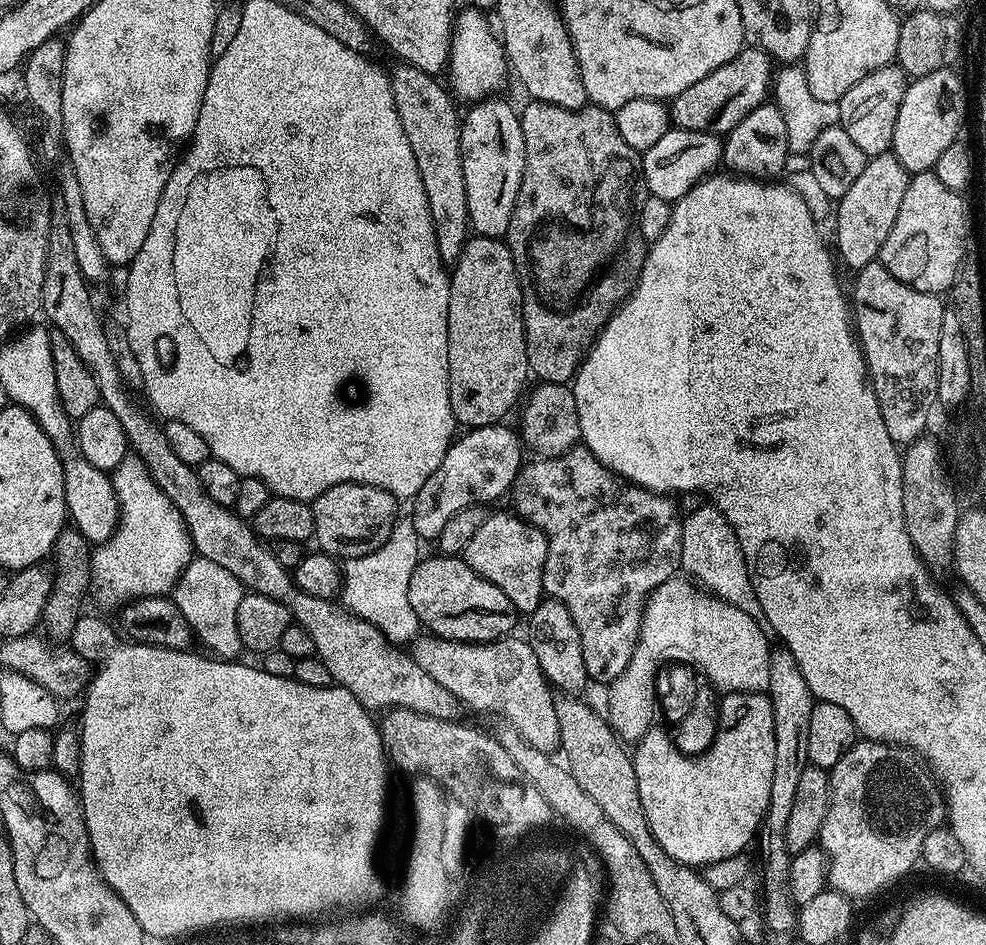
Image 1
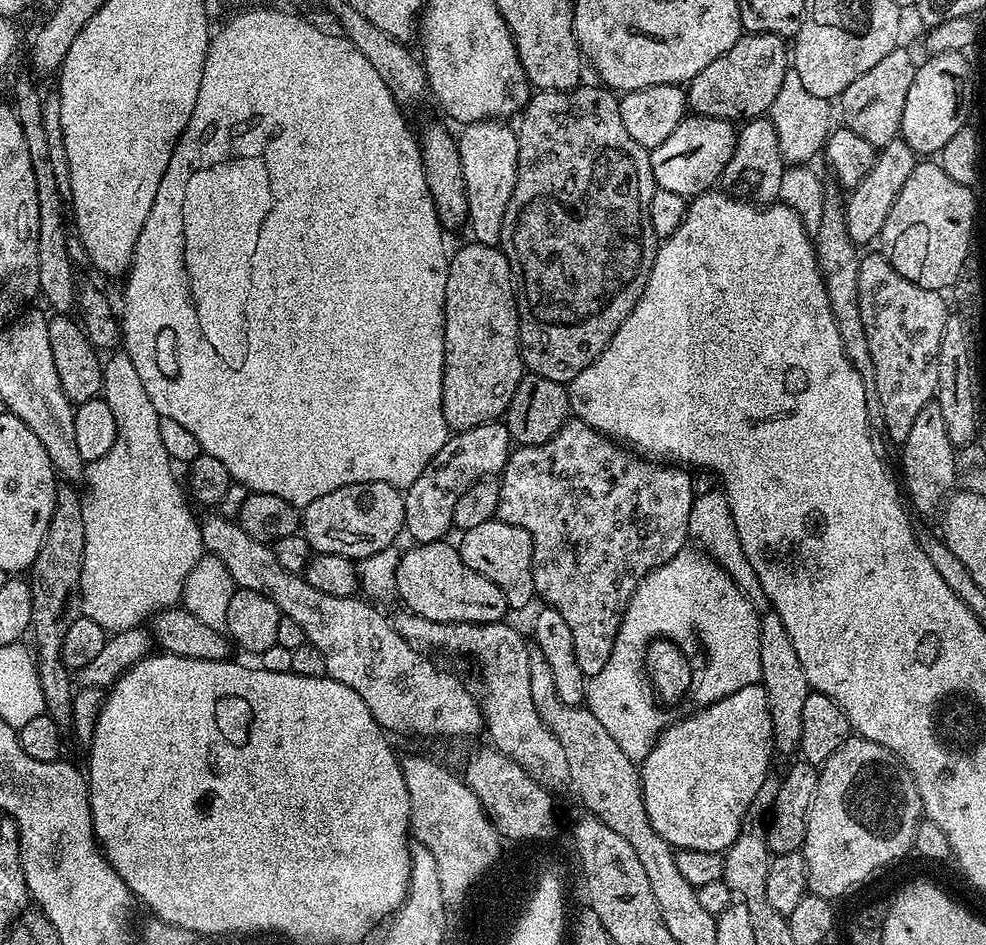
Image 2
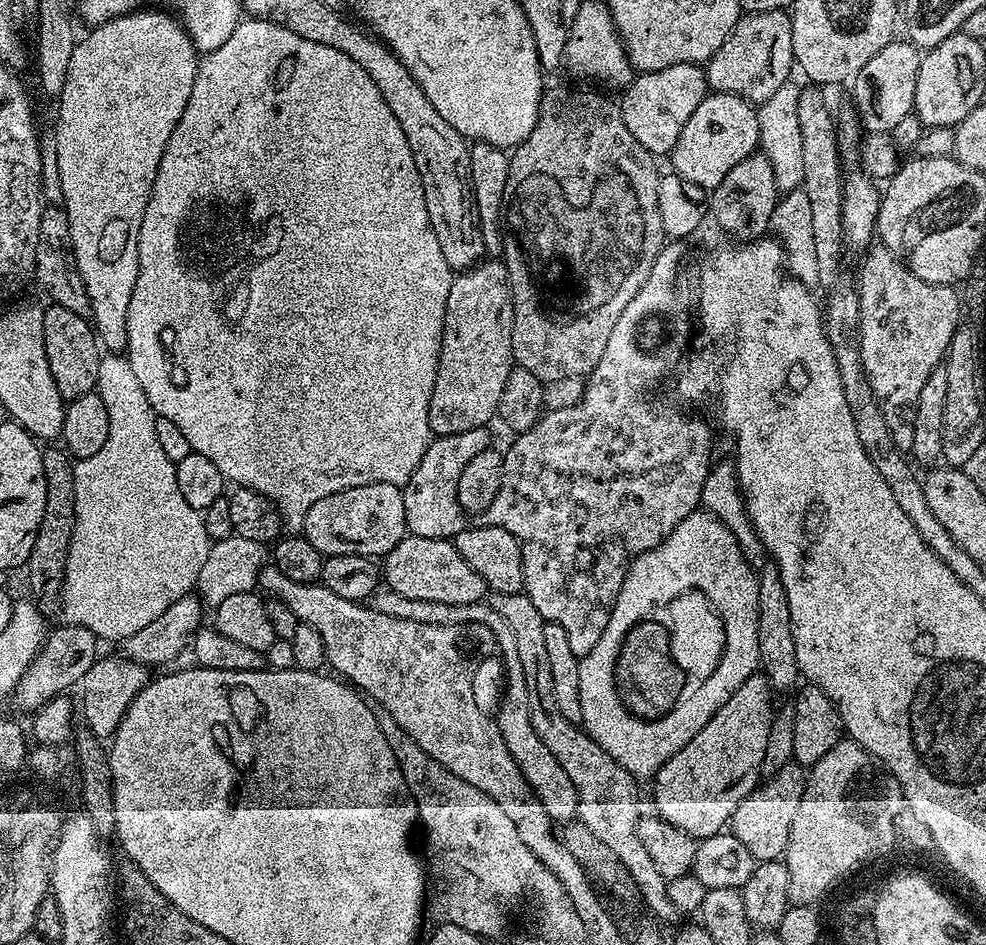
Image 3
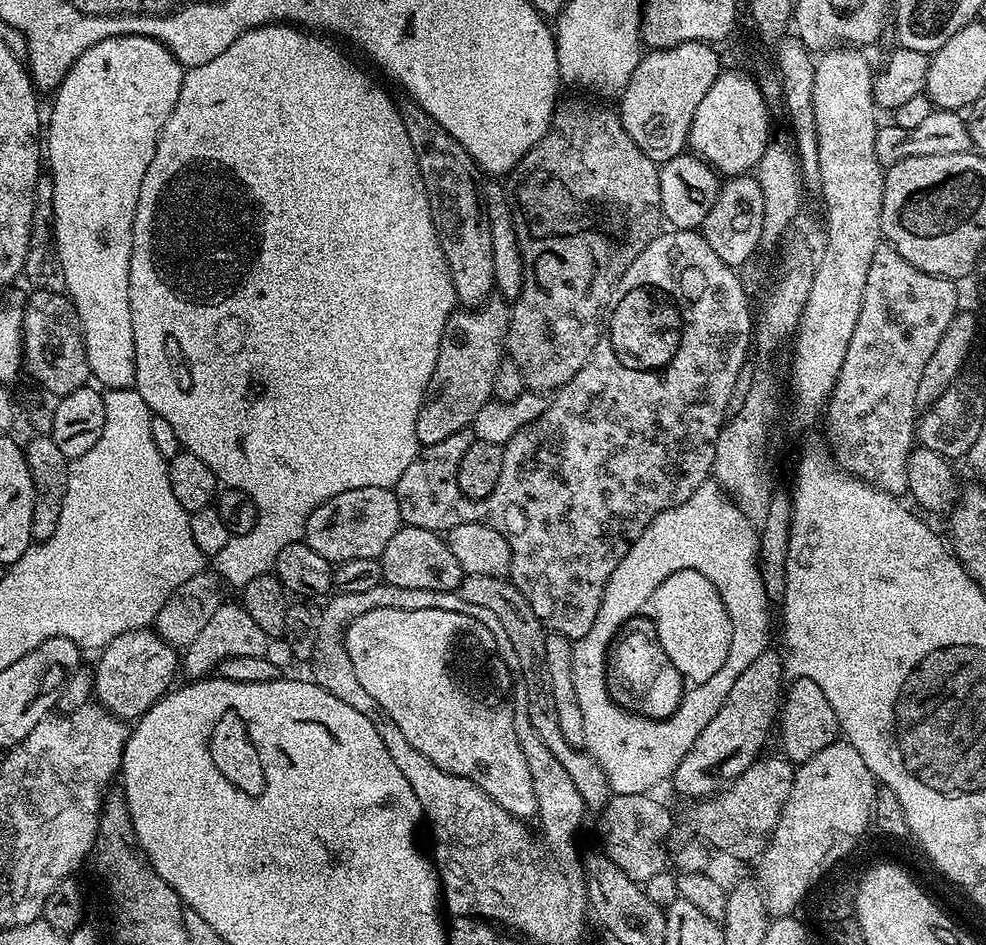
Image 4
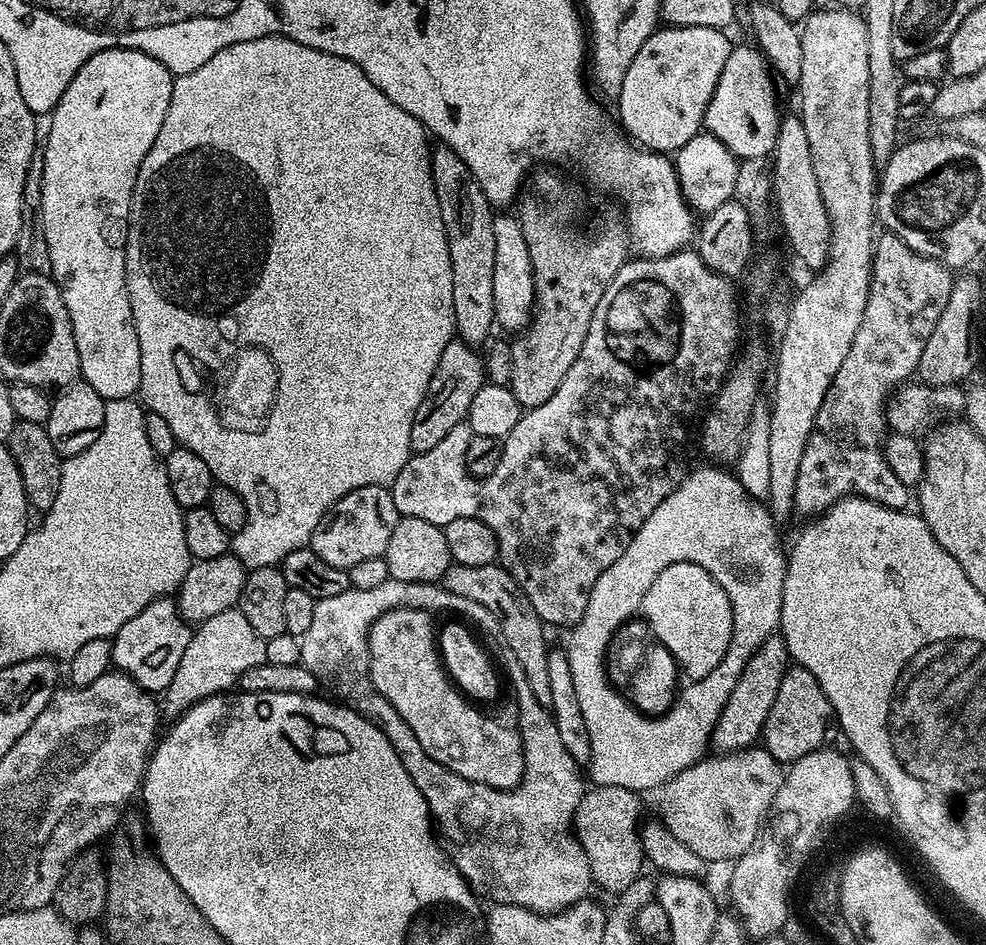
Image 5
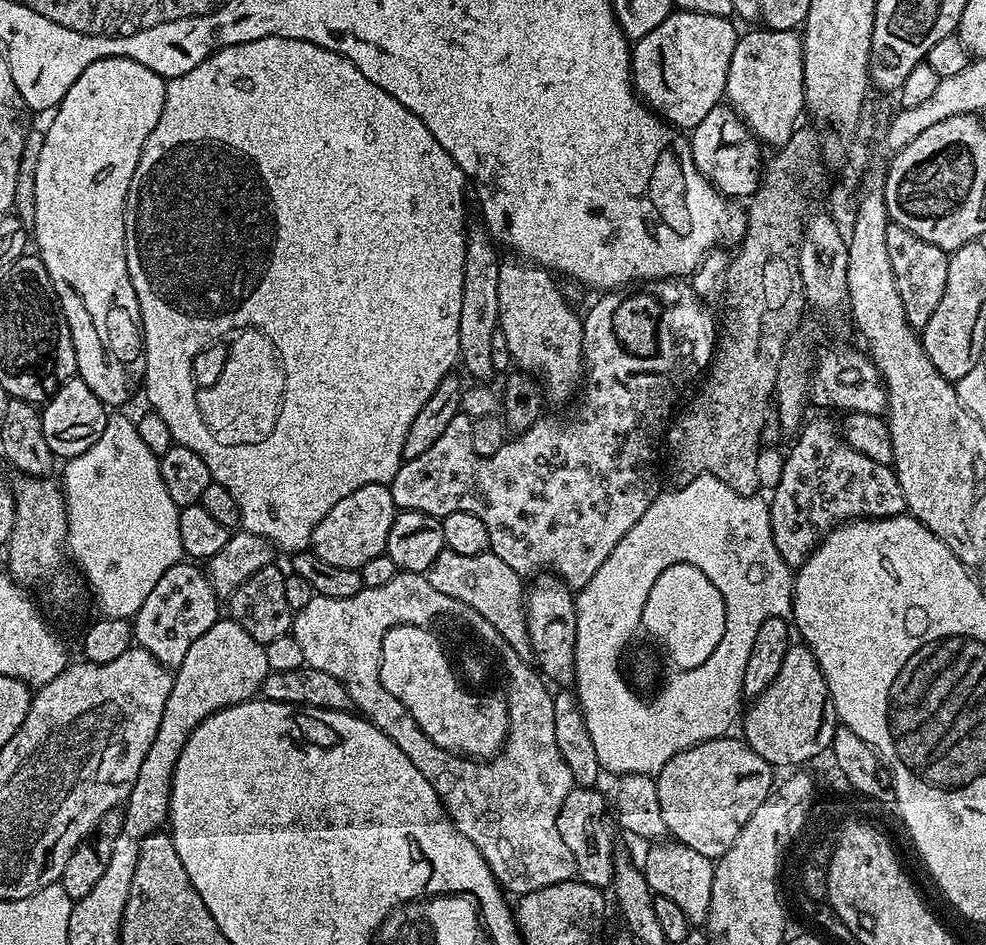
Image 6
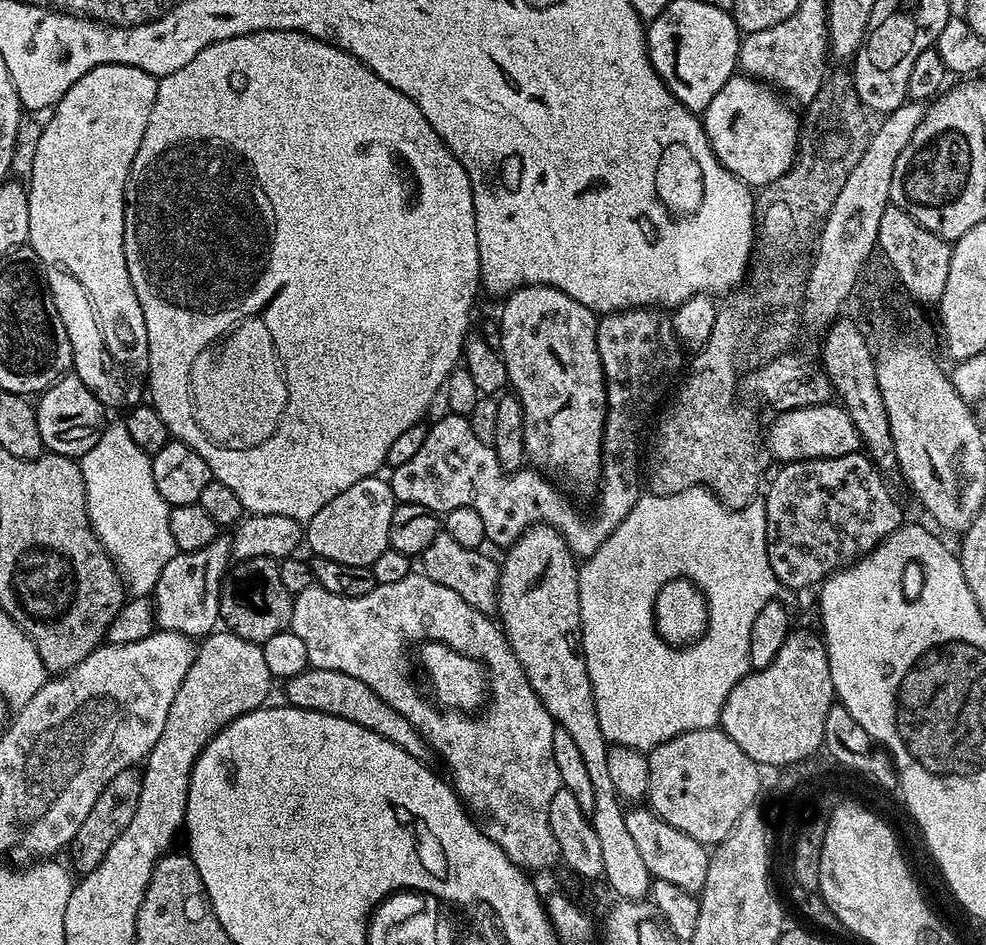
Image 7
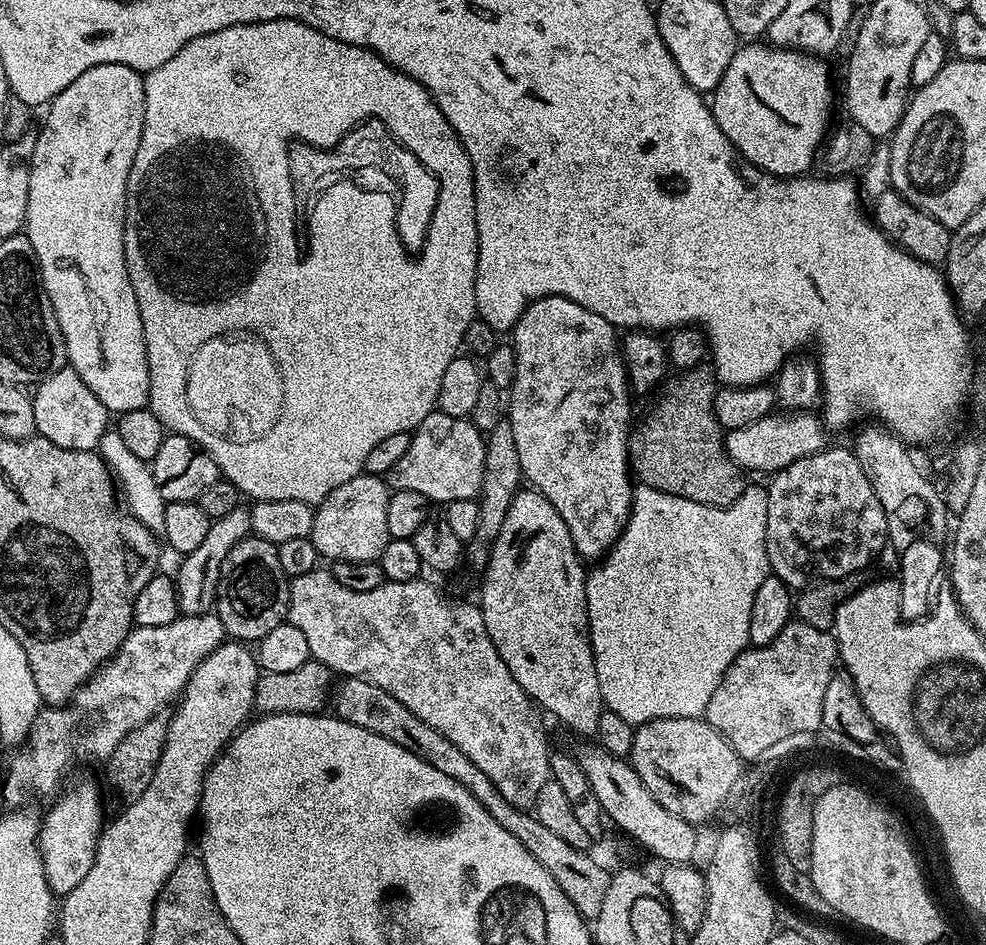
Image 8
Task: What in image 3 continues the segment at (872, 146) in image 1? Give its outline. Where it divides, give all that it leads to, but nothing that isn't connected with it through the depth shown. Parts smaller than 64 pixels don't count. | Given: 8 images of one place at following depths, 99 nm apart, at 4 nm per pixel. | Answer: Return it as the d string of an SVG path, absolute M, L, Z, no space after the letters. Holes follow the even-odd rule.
M894 38L851 81L854 109L863 131L892 133L902 118L913 115L914 90L918 86L918 66L922 52L907 38Z

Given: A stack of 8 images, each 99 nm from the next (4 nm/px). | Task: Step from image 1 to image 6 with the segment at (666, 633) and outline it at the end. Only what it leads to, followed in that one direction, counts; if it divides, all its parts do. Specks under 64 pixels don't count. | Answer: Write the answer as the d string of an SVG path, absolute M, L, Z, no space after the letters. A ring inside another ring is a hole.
M696 474L691 479L692 481L689 484L684 484L681 488L674 489L673 492L668 492L668 490L661 491L655 502L650 506L650 510L646 510L646 514L642 514L642 518L638 518L638 522L634 522L634 526L630 526L630 530L622 538L622 542L618 542L618 546L614 546L614 550L610 550L610 558L606 558L606 562L602 562L602 566L598 566L598 571L594 573L594 578L590 578L590 582L586 582L586 586L579 589L574 596L576 602L576 645L574 646L576 675L574 677L574 695L580 705L580 712L584 715L586 730L590 730L590 738L594 741L594 754L598 754L598 762L601 769L605 773L613 772L613 777L616 778L626 774L642 774L643 776L655 777L656 773L662 770L662 766L666 766L666 762L670 762L670 758L674 758L674 754L678 754L682 750L690 750L690 746L698 746L702 742L719 740L720 737L729 735L733 731L731 729L732 723L735 720L737 723L738 720L736 707L739 706L740 700L742 701L742 693L744 691L742 674L746 674L746 661L750 658L750 649L754 646L754 638L758 635L762 622L766 622L766 618L787 617L792 611L794 572L782 558L782 554L778 554L778 546L774 546L770 514L768 513L769 501L767 499L760 500L761 497L759 495L739 496L734 490L730 490L730 486L726 486L726 482L722 482L713 476ZM680 563L693 564L698 567L703 574L706 574L710 582L718 588L718 593L721 594L725 603L725 633L722 634L722 640L718 644L717 649L710 654L710 658L706 662L702 662L700 666L694 666L693 669L677 671L675 673L677 676L653 698L652 704L644 704L642 697L635 696L632 693L633 685L627 679L624 681L620 677L620 655L623 654L624 647L628 644L628 639L635 634L636 628L638 630L641 627L643 607L646 606L650 588L654 586L658 576L667 567Z

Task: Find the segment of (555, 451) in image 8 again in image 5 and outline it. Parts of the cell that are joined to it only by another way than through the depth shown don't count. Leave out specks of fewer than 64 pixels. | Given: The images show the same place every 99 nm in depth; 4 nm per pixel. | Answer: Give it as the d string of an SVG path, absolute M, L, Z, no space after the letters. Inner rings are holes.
M493 215L494 222L494 314L496 324L511 334L528 327L532 309L536 307L536 291L530 266L530 254L526 250L526 238L515 215Z

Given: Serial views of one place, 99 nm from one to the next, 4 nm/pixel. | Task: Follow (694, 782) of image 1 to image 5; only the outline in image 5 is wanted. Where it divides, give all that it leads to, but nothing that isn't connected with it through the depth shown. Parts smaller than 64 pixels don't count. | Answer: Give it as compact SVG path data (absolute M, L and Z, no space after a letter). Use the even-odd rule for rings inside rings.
M779 634L766 638L766 642L754 650L750 662L746 662L746 670L742 670L742 678L738 678L730 699L726 706L722 706L722 714L712 732L711 747L717 753L741 752L761 739L766 718L770 718L770 706L774 706L774 698L778 698L778 686L782 686L782 678L788 673L789 667L788 647L784 637Z

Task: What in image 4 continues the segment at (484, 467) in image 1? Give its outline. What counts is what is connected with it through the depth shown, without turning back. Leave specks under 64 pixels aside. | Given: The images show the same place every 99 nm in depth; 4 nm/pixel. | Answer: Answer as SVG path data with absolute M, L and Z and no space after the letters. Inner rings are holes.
M690 228L661 231L649 242L646 250L642 250L642 254L634 258L626 274L622 274L622 278L616 283L606 319L602 324L600 341L586 366L582 366L582 370L578 370L578 374L574 374L570 382L558 389L555 393L556 398L554 396L551 399L548 408L537 420L518 430L518 434L514 434L514 438L510 438L510 442L504 445L502 475L499 476L498 486L494 486L491 494L484 500L471 500L462 494L458 486L458 462L462 462L462 454L470 450L474 439L472 429L463 428L458 430L458 434L450 434L450 438L442 438L442 442L421 447L414 462L406 466L406 471L402 473L402 478L398 478L394 489L401 521L410 528L421 528L441 534L446 534L462 522L490 525L494 530L498 530L498 534L502 534L502 538L506 538L506 542L510 542L511 582L518 586L526 602L530 602L530 610L538 614L545 629L562 634L573 642L590 634L590 626L594 626L598 606L602 606L602 594L606 590L606 584L610 582L610 574L614 574L614 566L618 566L618 562L626 558L626 550L630 550L630 546L644 533L646 526L659 512L665 512L686 502L698 490L698 486L702 486L712 476L716 443L720 437L720 429L724 427L730 412L728 403L736 396L735 383L738 382L739 371L749 359L750 349L753 347L754 308L752 310L748 305L748 296L744 293L740 274L737 269L722 262L722 258L718 258L714 250L710 250L710 242L706 242L703 231Z

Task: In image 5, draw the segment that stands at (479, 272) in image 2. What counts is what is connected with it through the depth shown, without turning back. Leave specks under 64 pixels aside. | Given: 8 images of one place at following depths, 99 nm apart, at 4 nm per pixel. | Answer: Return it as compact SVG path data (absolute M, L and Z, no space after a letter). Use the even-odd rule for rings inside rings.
M453 342L442 350L442 358L438 358L438 366L434 370L434 378L430 378L430 386L426 390L426 398L418 406L418 414L414 414L414 426L410 426L410 446L413 453L430 450L454 426L465 423L468 419L470 402L474 402L474 394L486 383L484 361L481 353L473 345Z

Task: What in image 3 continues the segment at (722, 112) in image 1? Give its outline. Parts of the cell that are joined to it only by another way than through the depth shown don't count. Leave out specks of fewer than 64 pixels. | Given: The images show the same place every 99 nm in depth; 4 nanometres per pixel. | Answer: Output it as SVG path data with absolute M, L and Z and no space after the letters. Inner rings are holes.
M784 10L750 12L741 15L730 38L706 62L708 86L712 92L741 96L753 106L766 102L794 72L792 17Z

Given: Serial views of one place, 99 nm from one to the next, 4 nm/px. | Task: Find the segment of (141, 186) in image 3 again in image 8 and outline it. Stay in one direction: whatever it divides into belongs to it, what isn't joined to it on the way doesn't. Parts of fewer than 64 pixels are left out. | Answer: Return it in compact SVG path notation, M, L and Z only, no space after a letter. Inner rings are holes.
M99 64L74 78L66 90L62 90L47 105L48 113L44 116L44 125L36 132L36 145L30 166L30 194L26 206L24 228L28 240L34 246L36 262L40 269L40 279L44 285L44 295L54 306L54 314L58 318L58 326L62 330L62 338L66 342L68 364L76 371L78 378L94 390L94 398L106 406L109 413L119 414L148 407L150 394L150 370L146 362L146 338L142 330L142 314L138 310L138 302L134 298L134 286L126 270L124 257L124 203L130 178L130 166L134 166L134 154L138 154L138 142L142 138L144 125L144 76L135 72L130 66L121 64Z

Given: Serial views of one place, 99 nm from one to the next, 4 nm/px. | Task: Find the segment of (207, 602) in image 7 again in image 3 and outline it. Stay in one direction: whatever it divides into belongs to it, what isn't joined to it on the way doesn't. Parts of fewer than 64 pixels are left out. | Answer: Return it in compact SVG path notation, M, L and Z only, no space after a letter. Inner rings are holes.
M120 654L108 656L105 660L104 658L105 656L97 658L90 666L90 670L87 670L85 676L80 680L78 708L79 711L80 708L84 711L83 723L88 725L88 729L92 731L93 736L96 736L101 742L108 742L116 735L118 726L122 722L130 702L134 702L134 698L138 698L141 690L148 685L150 668L147 664L126 660Z

